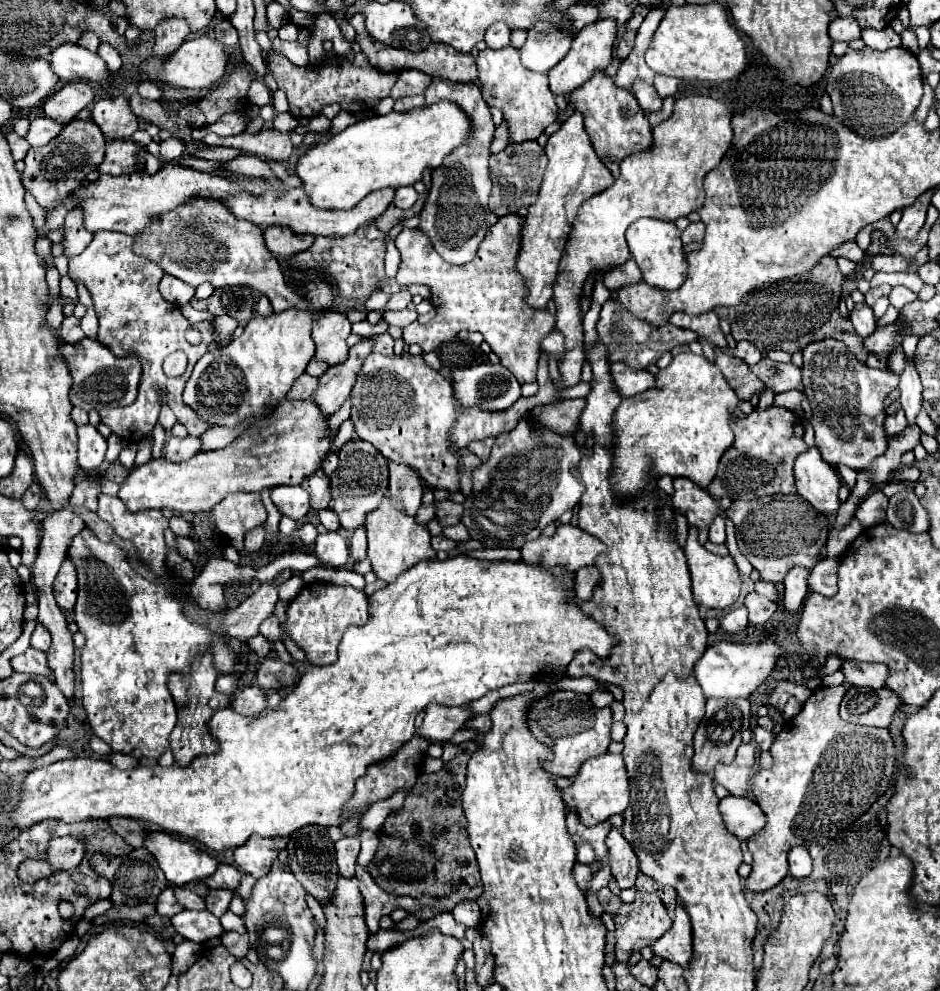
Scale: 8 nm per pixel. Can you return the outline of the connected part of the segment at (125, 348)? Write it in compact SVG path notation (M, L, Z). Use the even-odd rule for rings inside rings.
M97 231L97 233L93 235L93 241L87 245L87 249L85 249L81 255L69 259L69 277L75 279L75 283L85 283L85 287L89 289L89 293L91 293L91 297L93 297L95 313L97 313L97 317L99 317L97 341L101 343L101 333L103 333L103 345L105 345L113 355L117 355L119 359L135 355L135 357L141 361L143 373L141 373L141 383L139 383L137 399L135 399L129 407L103 409L101 415L99 415L99 417L101 417L101 423L105 423L107 427L111 427L111 431L113 431L115 435L119 435L119 437L123 437L123 439L127 439L127 441L141 441L141 439L145 439L147 435L151 435L151 431L153 431L153 427L155 427L155 423L157 423L159 409L161 409L161 405L159 405L159 389L167 391L167 405L169 405L171 411L175 413L177 421L187 427L189 435L199 437L199 435L203 435L207 429L217 427L217 425L213 425L213 423L203 421L203 419L201 419L193 409L189 409L189 407L183 403L183 399L181 399L183 387L185 387L187 379L191 377L191 371L193 371L193 367L195 367L195 363L197 363L197 361L189 359L189 355L201 355L201 357L203 357L203 355L207 353L207 347L209 347L209 345L213 345L213 343L215 343L215 345L221 345L221 343L217 341L217 337L215 337L217 327L215 327L213 319L195 323L195 327L197 327L197 329L201 331L201 335L203 335L203 341L201 341L201 345L197 345L197 347L189 345L189 343L185 341L185 337L183 337L183 329L189 327L189 321L181 315L179 309L175 311L175 307L173 307L171 303L167 303L167 301L161 297L159 289L157 289L157 283L161 281L163 275L165 275L165 273L163 273L161 267L157 267L157 263L153 263L153 261L149 261L149 259L145 259L145 257L137 257L137 255L133 253L133 241L131 241L131 237L127 237L127 235L123 235L123 233L113 233L113 231ZM173 351L185 351L187 359L189 359L187 371L185 371L179 379L169 379L169 377L163 373L163 367L161 367L161 365L163 365L163 357L167 357L167 355L173 353Z

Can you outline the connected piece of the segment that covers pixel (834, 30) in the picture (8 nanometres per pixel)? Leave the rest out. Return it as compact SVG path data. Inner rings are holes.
M837 17L829 25L829 37L833 41L851 41L861 37L861 27L855 19L849 17Z

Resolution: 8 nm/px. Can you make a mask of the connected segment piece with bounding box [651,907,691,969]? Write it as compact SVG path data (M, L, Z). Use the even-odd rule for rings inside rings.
M683 907L675 909L675 921L673 927L651 945L653 953L661 957L663 961L671 961L681 965L683 969L689 969L691 961L691 923L685 915Z

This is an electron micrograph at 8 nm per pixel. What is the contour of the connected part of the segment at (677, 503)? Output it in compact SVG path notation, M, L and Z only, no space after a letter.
M685 477L673 479L673 509L687 517L687 523L691 527L699 529L699 541L707 541L707 529L713 517L719 513L715 499L701 487L697 487L693 481Z

